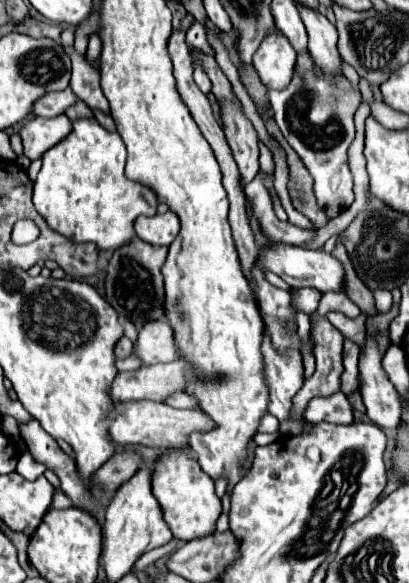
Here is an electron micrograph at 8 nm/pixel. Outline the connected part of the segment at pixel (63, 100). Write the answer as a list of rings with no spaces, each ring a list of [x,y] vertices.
[[[65,88],[61,92],[49,92],[49,94],[41,96],[41,100],[37,100],[37,104],[33,104],[33,116],[53,118],[53,116],[63,114],[65,108],[75,102],[77,102],[77,96],[73,94],[71,88]]]

